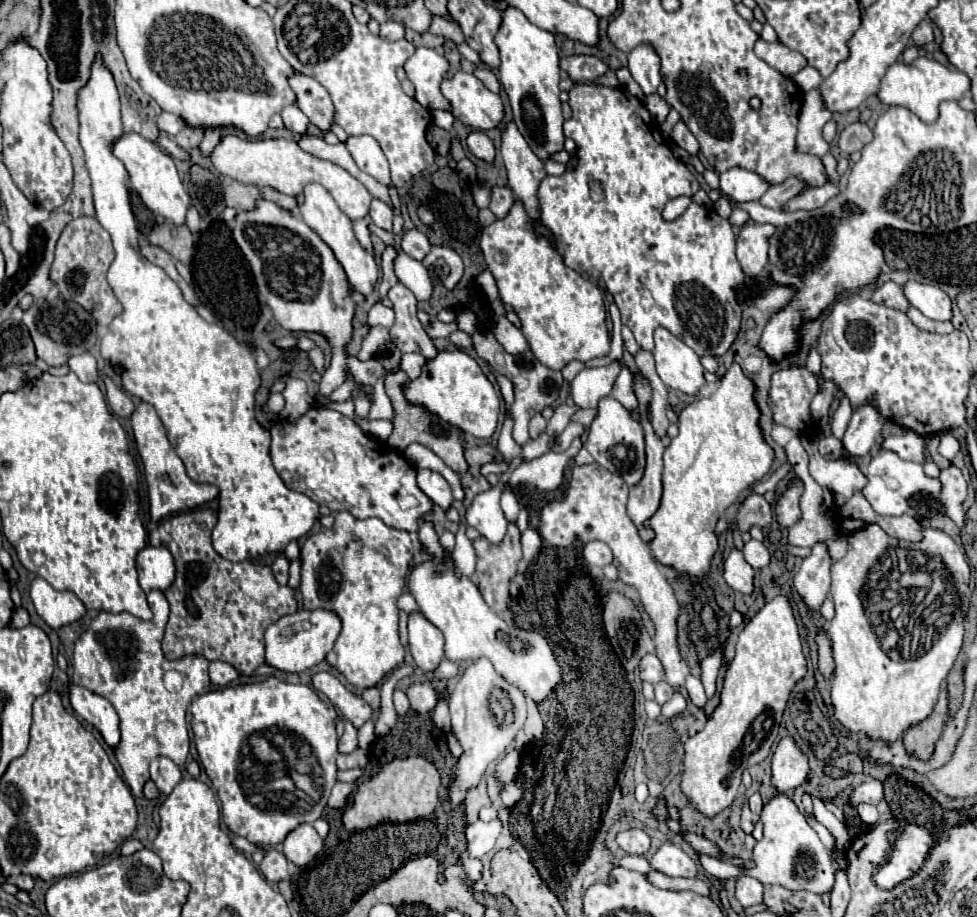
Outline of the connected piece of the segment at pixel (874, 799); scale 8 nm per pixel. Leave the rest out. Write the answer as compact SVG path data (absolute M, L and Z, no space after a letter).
M867 781L857 785L851 795L847 797L847 805L859 805L859 803L869 803L877 805L883 799L883 785L879 781Z

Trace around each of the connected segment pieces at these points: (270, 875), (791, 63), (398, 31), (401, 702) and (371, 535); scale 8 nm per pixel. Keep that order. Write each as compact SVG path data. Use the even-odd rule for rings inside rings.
M269 849L269 851L265 853L259 869L261 869L261 873L263 873L269 881L279 883L279 881L287 879L287 875L289 875L289 873L287 873L287 865L289 865L289 861L285 859L283 853L279 853L277 849Z
M759 39L755 43L755 55L763 59L765 63L769 63L771 67L775 67L785 77L793 77L797 71L801 71L807 65L807 59L801 53L789 49L781 41L769 43L769 41Z
M395 21L381 23L381 33L379 33L381 39L397 41L397 39L403 39L403 35L405 35L405 27L401 23L395 23Z
M395 689L393 703L395 703L395 709L397 709L397 713L399 713L399 715L405 715L405 713L407 713L407 709L409 709L409 699L407 699L407 695L405 695L403 691Z
M339 511L335 515L335 523L333 527L329 529L321 529L319 533L315 535L309 535L307 541L303 543L301 547L301 595L303 595L303 605L305 609L331 609L335 611L339 617L341 617L341 623L343 623L343 629L341 629L341 635L337 637L335 641L335 647L327 653L327 661L331 667L335 667L351 685L355 687L363 687L363 689L369 689L369 687L377 687L383 677L393 671L399 663L403 663L403 657L405 657L405 647L401 645L399 641L399 633L397 633L397 625L399 625L399 609L395 605L397 597L403 593L403 587L405 587L405 581L407 581L407 573L409 573L409 561L413 559L413 543L411 543L411 535L407 531L401 531L401 529L391 529L387 527L381 519L357 519L353 517L351 513L347 511Z

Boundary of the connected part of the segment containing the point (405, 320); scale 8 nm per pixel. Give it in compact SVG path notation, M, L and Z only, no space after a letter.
M397 283L389 289L389 301L393 303L395 309L391 341L401 349L401 353L417 351L425 359L433 359L437 355L437 349L429 335L425 333L421 321L417 319L415 295L403 283Z

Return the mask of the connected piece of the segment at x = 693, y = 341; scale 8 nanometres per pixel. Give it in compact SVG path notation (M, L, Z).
M571 55L571 57L563 57L561 59L561 69L565 69L571 77L571 81L575 83L573 89L569 91L569 105L571 105L571 119L563 123L563 133L565 137L571 137L577 145L575 149L575 157L577 157L577 165L573 171L565 171L563 175L559 177L545 177L537 189L537 199L539 199L539 211L541 211L541 223L551 229L551 233L555 235L557 243L559 243L559 253L563 255L563 261L567 267L571 267L573 271L577 273L587 273L589 277L597 277L605 283L607 291L613 295L615 299L615 305L619 307L621 311L621 321L623 325L627 325L633 335L635 335L635 341L639 343L639 347L651 351L653 349L653 331L657 327L665 327L669 329L675 337L683 339L683 343L687 343L699 357L703 355L723 355L731 343L735 341L737 337L737 331L739 331L739 325L741 325L741 307L735 299L735 285L743 283L745 279L745 273L735 257L735 233L733 233L733 227L727 219L721 219L715 211L709 211L697 203L691 203L687 207L687 211L677 217L675 221L665 221L663 219L663 207L667 201L675 199L675 197L681 197L681 195L687 195L691 197L697 189L699 189L699 183L693 175L693 171L689 169L687 163L683 163L681 159L677 159L671 149L665 145L663 141L663 135L655 123L655 119L651 117L651 113L645 109L645 105L633 97L627 89L623 87L605 87L605 85L597 85L595 81L599 77L603 77L607 71L609 71L609 65L601 59L601 57L595 57L595 55Z

